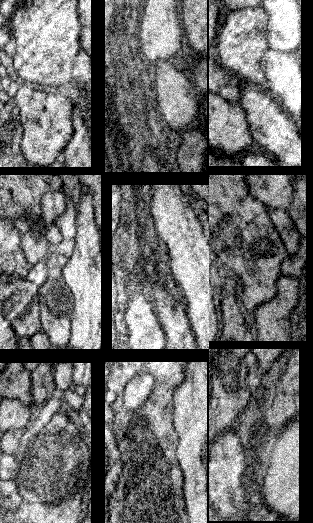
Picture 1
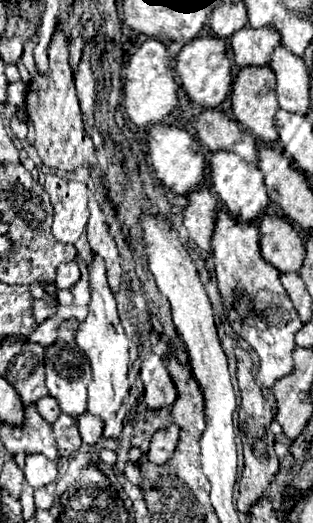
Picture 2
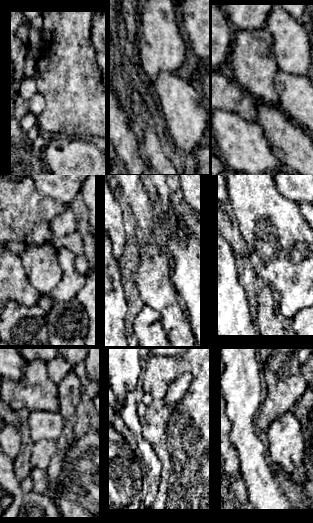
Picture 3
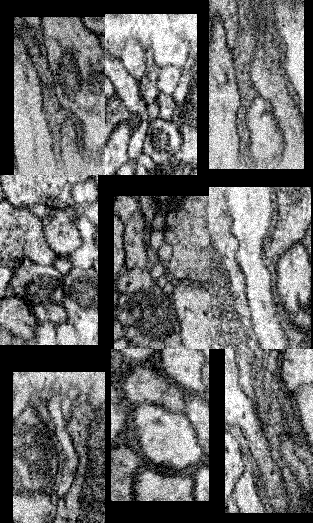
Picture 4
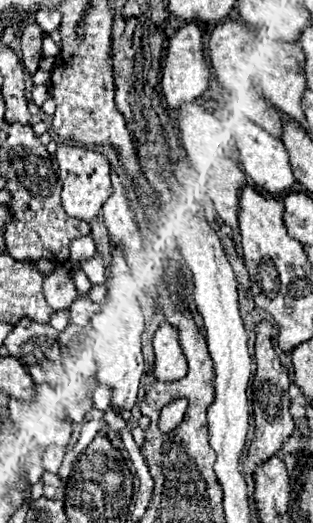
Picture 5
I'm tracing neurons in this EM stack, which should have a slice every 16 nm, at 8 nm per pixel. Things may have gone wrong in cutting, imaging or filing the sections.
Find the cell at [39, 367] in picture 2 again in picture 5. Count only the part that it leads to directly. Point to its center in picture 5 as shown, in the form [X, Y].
[36, 344]

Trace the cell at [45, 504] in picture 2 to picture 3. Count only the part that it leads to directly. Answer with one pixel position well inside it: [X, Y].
[43, 452]

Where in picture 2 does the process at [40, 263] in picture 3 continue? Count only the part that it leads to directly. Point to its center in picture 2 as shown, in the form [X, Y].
[43, 312]

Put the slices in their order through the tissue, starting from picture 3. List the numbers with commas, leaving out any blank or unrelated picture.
3, 4, 5, 1, 2

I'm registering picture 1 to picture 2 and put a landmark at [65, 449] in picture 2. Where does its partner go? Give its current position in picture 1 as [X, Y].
[40, 395]

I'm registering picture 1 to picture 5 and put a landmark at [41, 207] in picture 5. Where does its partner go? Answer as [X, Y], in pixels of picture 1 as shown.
[1, 154]

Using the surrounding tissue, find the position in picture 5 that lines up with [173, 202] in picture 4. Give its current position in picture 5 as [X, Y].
[60, 59]

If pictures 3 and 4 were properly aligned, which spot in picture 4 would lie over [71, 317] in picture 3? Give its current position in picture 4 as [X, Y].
[89, 286]

